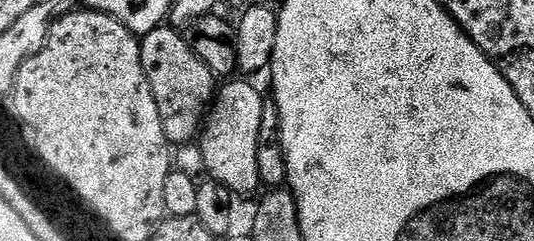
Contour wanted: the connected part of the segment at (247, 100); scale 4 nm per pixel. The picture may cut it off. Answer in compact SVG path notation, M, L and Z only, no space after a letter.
M228 80L218 88L199 139L199 148L205 157L206 172L212 179L226 185L232 194L251 193L260 188L257 173L257 153L265 97L250 80Z

